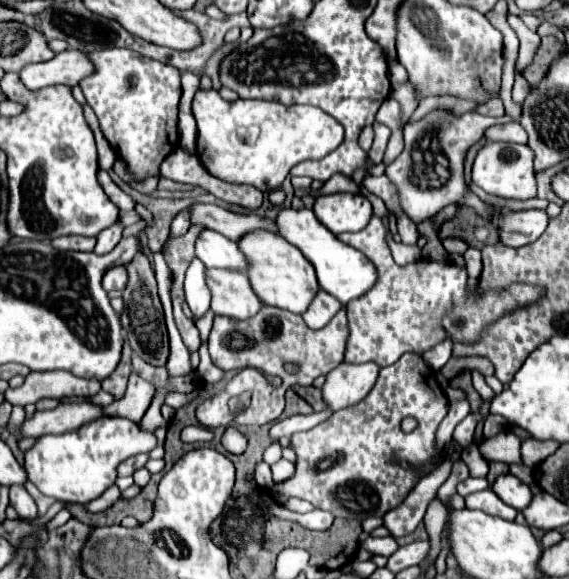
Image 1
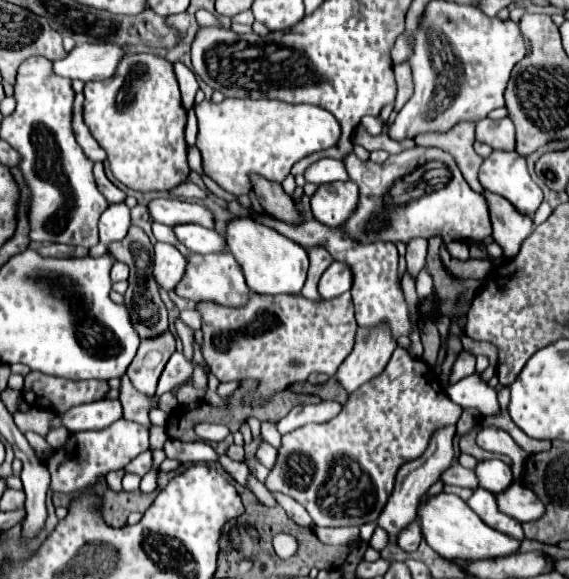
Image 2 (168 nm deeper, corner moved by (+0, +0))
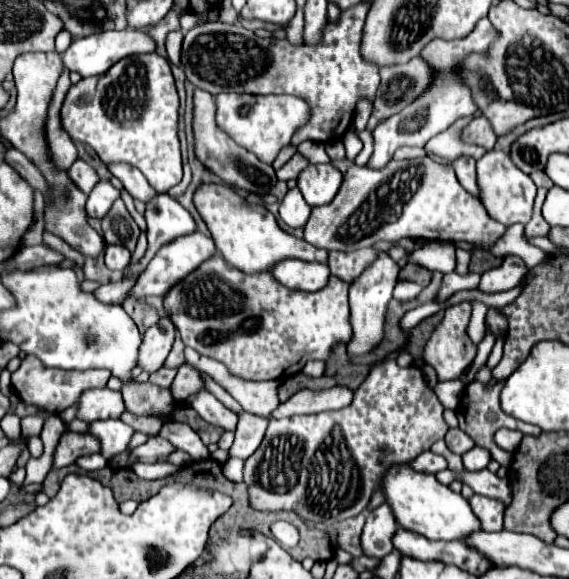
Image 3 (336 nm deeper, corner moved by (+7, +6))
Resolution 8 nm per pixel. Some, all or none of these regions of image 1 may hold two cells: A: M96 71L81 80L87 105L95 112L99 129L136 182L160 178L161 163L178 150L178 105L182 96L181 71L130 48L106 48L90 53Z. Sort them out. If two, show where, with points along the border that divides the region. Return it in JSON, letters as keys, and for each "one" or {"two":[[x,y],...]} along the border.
{"A":"one"}

